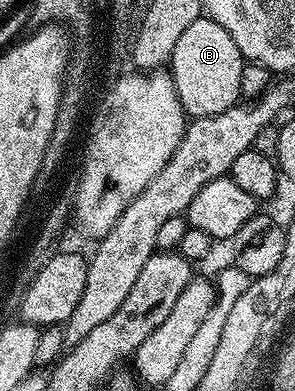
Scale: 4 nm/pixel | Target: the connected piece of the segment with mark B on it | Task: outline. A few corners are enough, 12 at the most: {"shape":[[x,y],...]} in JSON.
{"shape":[[217,21],[177,38],[169,61],[188,117],[240,99],[245,61]]}

